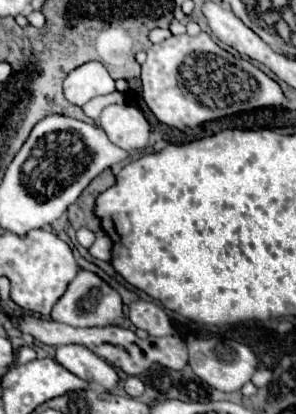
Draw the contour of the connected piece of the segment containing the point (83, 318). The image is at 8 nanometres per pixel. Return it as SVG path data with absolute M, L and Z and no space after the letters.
M79 271L77 277L69 283L65 295L55 303L51 311L51 319L59 323L67 323L71 327L111 327L121 325L123 315L123 303L115 289L111 289L103 279L89 271Z

